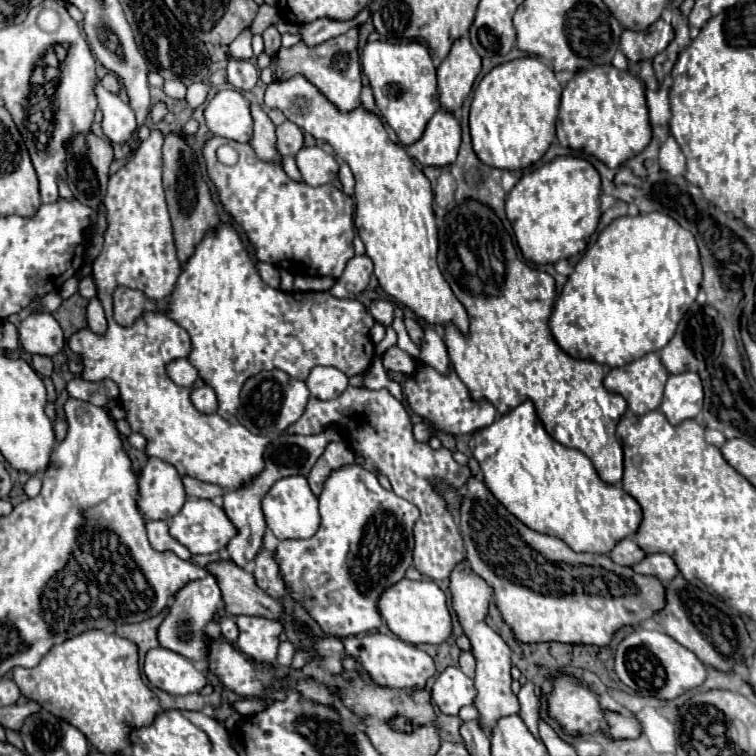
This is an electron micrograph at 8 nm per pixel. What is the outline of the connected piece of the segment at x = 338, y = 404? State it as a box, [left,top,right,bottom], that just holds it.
[288,386,470,580]

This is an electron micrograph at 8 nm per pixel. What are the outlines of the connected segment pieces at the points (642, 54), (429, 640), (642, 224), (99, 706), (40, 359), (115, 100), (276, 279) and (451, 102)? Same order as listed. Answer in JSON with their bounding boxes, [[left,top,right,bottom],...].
[[620,18,674,62],[378,578,452,644],[550,212,702,368],[12,630,160,754],[32,354,52,376],[94,84,136,144],[256,262,280,288],[438,36,480,112]]

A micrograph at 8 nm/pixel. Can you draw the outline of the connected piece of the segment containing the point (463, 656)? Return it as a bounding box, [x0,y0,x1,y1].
[459,650,476,678]

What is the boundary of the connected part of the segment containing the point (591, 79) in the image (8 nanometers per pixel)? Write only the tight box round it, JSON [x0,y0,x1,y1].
[556,64,652,168]

